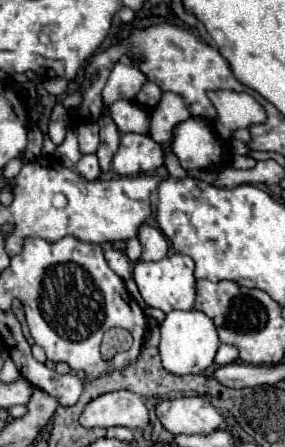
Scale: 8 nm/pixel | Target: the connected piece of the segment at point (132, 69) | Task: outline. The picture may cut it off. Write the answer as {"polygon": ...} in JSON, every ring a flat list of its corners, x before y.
{"polygon":[[117,62,103,88,105,106,111,106,113,102,117,102,121,98,133,100,141,92,145,82,147,82,147,76,135,64]]}

